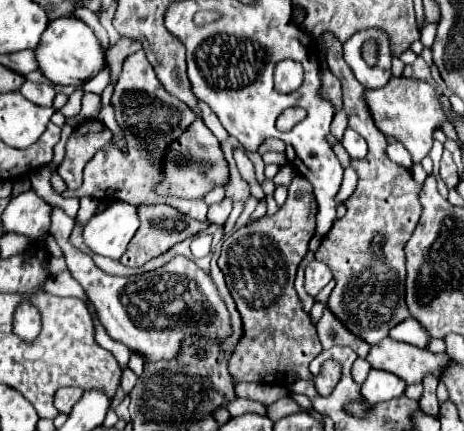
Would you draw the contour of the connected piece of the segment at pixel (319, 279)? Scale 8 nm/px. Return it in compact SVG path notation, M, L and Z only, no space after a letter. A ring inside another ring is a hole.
M312 260L312 262L306 266L306 282L304 282L304 288L306 288L306 292L314 298L332 278L334 278L334 276L332 276L332 270L330 270L324 262Z

